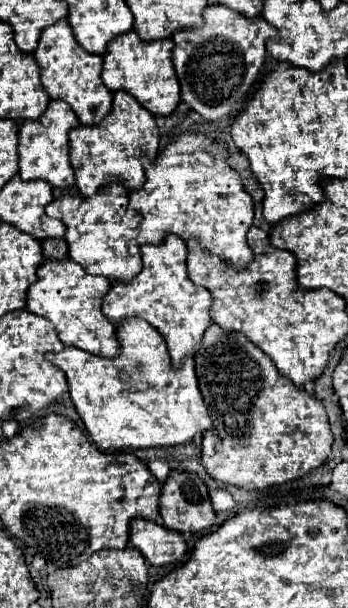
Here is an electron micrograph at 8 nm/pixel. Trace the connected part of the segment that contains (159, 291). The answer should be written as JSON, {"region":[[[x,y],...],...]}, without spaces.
{"region":[[[168,235],[160,245],[142,245],[142,271],[130,281],[130,283],[112,283],[110,291],[106,293],[102,301],[102,311],[112,323],[120,323],[126,317],[140,317],[148,321],[156,331],[162,333],[166,339],[170,357],[174,359],[174,367],[180,367],[180,363],[188,357],[194,355],[202,343],[202,335],[212,323],[210,319],[210,305],[212,305],[212,295],[206,291],[206,287],[198,287],[188,279],[186,273],[186,243],[178,239],[176,235]]]}

